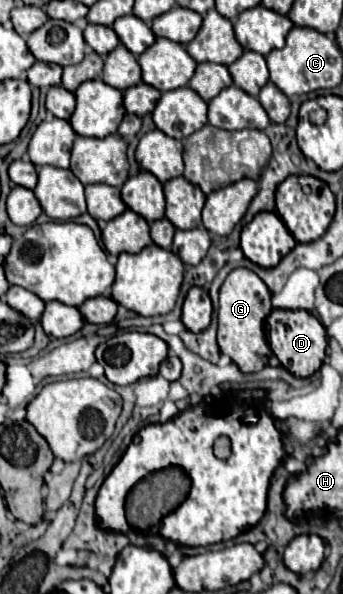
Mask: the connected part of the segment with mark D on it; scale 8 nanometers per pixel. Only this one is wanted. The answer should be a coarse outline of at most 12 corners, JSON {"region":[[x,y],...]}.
{"region":[[272,310],[266,334],[280,364],[310,378],[326,330],[306,310]]}

